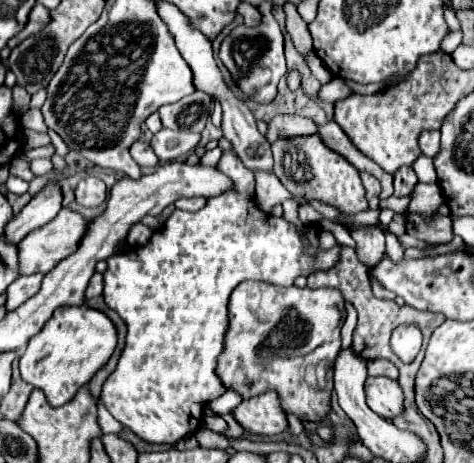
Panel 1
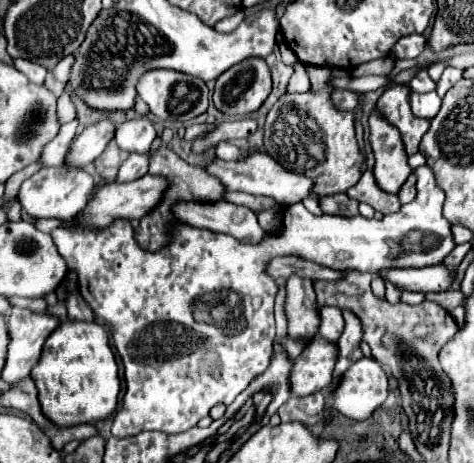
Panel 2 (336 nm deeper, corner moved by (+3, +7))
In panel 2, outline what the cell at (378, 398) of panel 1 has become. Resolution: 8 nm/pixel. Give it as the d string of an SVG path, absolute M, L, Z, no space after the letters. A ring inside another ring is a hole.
M359 359L331 391L329 405L349 419L367 419L387 399L387 373L375 359Z

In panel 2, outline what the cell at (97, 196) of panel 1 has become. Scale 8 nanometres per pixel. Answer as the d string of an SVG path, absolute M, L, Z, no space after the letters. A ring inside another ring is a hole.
M69 165L59 167L45 167L27 181L23 181L19 189L19 203L23 211L27 211L31 217L55 217L55 219L73 219L81 209L87 205L87 195L91 187L95 185L93 177L85 169L73 169Z

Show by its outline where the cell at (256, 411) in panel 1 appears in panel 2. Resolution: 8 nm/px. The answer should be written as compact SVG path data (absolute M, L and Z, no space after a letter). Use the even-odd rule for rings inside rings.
M313 337L313 341L295 359L291 371L291 393L305 397L323 391L331 385L333 369L337 361L337 343L323 337Z

